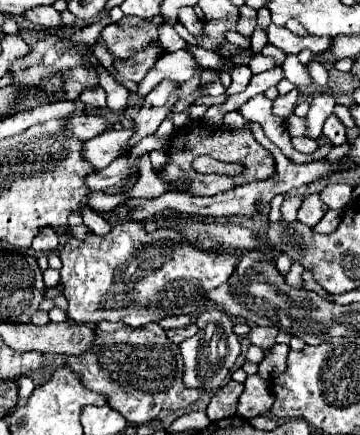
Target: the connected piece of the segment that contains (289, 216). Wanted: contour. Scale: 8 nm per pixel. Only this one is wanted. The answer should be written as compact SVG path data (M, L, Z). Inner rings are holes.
M304 196L285 198L281 206L281 219L285 222L294 222L303 200Z

